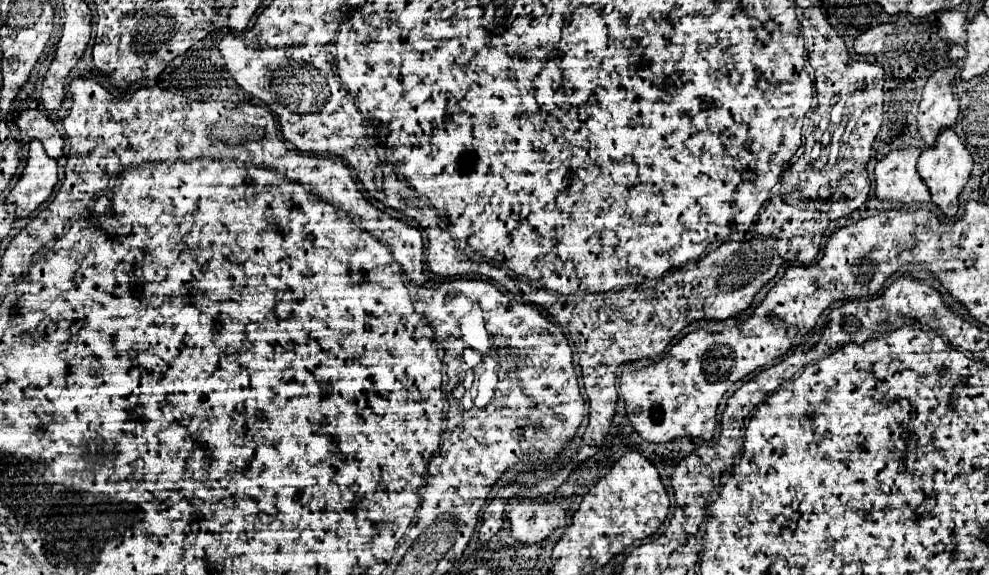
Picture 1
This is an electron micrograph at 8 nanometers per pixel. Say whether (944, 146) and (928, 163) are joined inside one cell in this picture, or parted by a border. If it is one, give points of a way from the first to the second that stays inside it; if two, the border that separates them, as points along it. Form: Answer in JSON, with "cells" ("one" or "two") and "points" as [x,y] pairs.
{"cells":"one","points":[[937,154]]}

